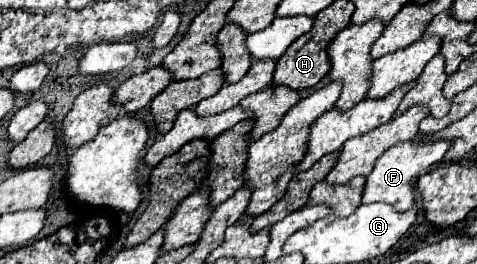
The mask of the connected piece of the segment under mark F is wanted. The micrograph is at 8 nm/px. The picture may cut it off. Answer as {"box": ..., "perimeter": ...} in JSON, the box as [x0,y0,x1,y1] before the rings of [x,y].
{"box":[361,142,449,210],"perimeter":[[[399,142],[393,148],[385,150],[383,156],[377,158],[373,172],[367,176],[367,184],[363,190],[363,198],[361,204],[371,204],[371,202],[387,202],[391,206],[395,206],[395,210],[409,210],[413,206],[413,188],[415,182],[421,174],[425,174],[435,162],[443,160],[443,154],[447,152],[449,142],[433,142],[433,144],[425,144],[425,146],[413,146],[413,142]]]}

